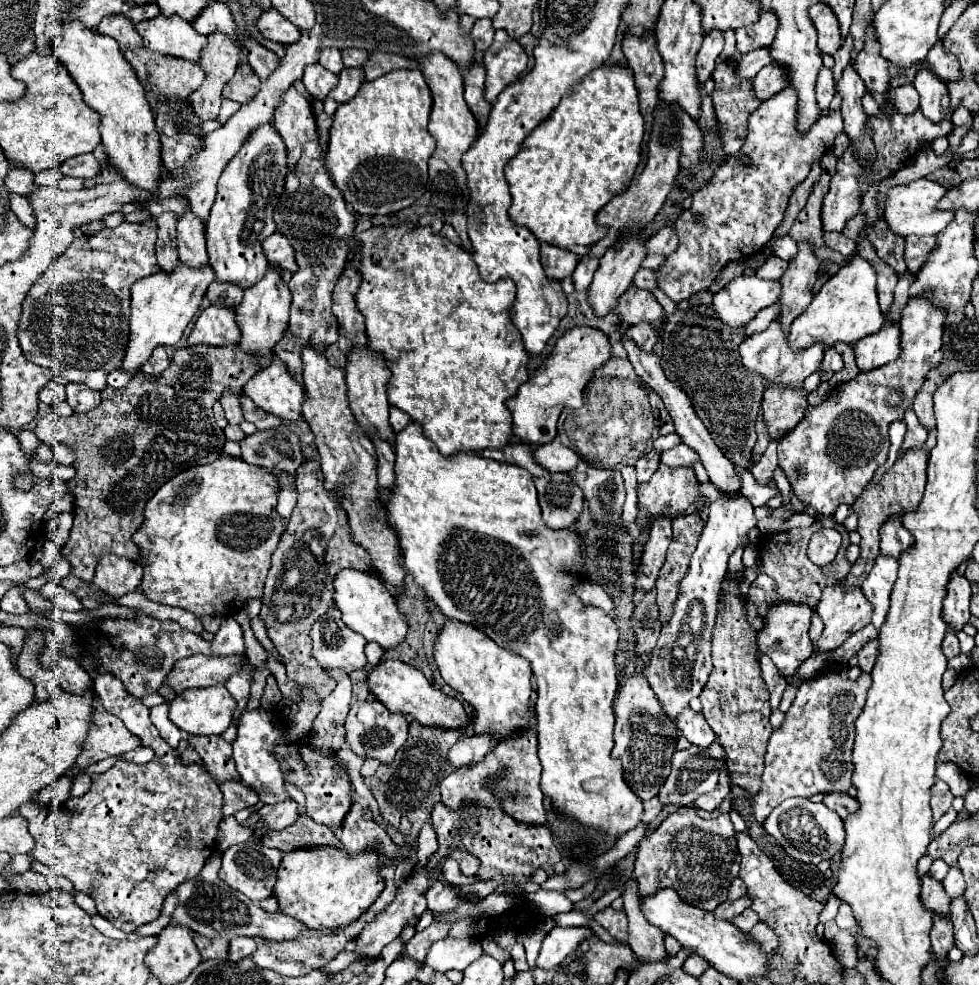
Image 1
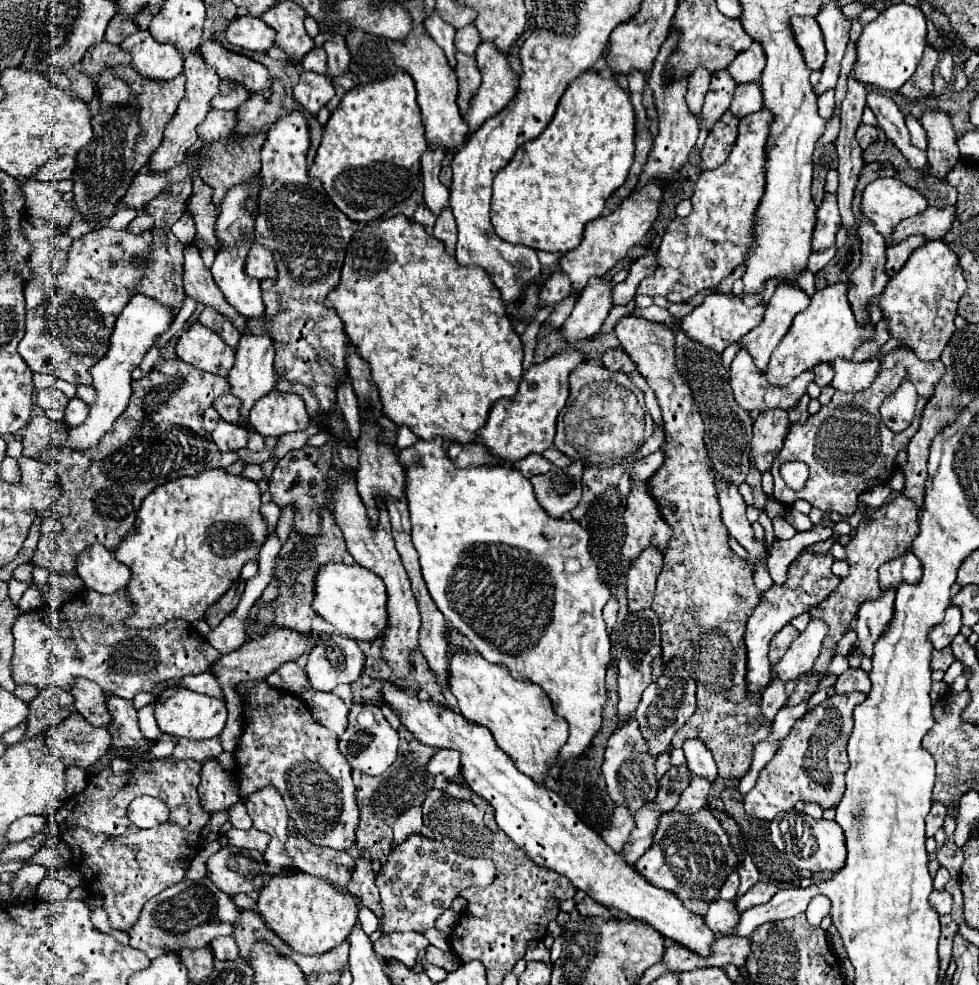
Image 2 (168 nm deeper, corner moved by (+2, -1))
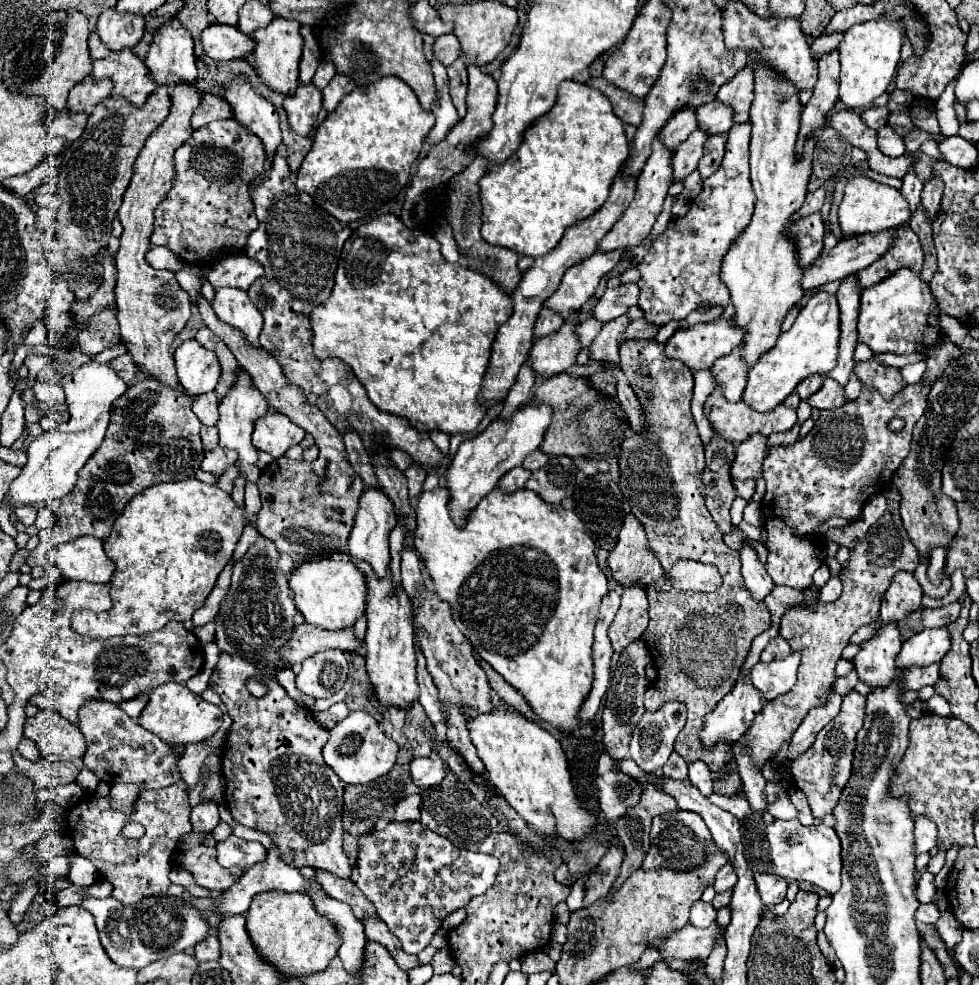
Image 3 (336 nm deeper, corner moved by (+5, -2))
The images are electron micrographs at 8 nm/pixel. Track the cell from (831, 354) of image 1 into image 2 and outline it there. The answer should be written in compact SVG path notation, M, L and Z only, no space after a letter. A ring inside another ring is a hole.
M822 364L822 366L814 366L814 382L822 388L822 386L828 386L830 384L830 378L834 378L830 374L830 364Z

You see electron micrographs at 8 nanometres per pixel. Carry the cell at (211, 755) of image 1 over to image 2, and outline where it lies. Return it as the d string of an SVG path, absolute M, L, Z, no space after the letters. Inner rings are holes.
M206 760L202 764L202 782L198 786L200 804L208 814L228 810L232 804L240 802L238 784L232 774L228 774L216 760Z

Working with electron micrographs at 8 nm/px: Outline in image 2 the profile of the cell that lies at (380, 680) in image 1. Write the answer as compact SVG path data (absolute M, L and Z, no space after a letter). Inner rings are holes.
M384 684L386 704L400 716L402 724L426 746L448 748L460 752L460 774L468 788L482 796L496 814L498 826L514 840L538 866L546 866L562 876L566 876L578 890L584 890L592 900L614 906L620 912L626 912L632 918L640 918L646 924L654 926L664 938L676 940L682 946L706 956L710 954L710 944L716 940L712 930L702 922L700 914L684 908L682 900L668 890L650 886L634 868L622 862L622 856L616 854L594 830L590 830L576 812L550 788L534 784L532 778L524 776L514 762L498 748L494 736L482 728L472 726L460 714L432 704L420 702L412 690L402 690L392 684Z

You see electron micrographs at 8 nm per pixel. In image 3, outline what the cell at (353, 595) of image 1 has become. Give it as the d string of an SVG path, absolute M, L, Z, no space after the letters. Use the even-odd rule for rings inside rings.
M335 559L307 561L291 573L289 587L293 591L297 609L311 625L319 625L323 629L335 631L343 627L353 627L355 621L365 615L367 583L363 573L347 559L345 561L335 561Z

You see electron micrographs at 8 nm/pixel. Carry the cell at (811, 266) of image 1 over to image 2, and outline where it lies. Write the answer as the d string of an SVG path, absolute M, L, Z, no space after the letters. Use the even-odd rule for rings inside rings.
M780 284L766 304L764 320L760 326L750 330L746 338L738 340L740 350L746 350L754 358L754 366L758 372L766 370L774 348L780 344L784 334L788 332L794 316L802 312L810 304L810 298L796 284Z

